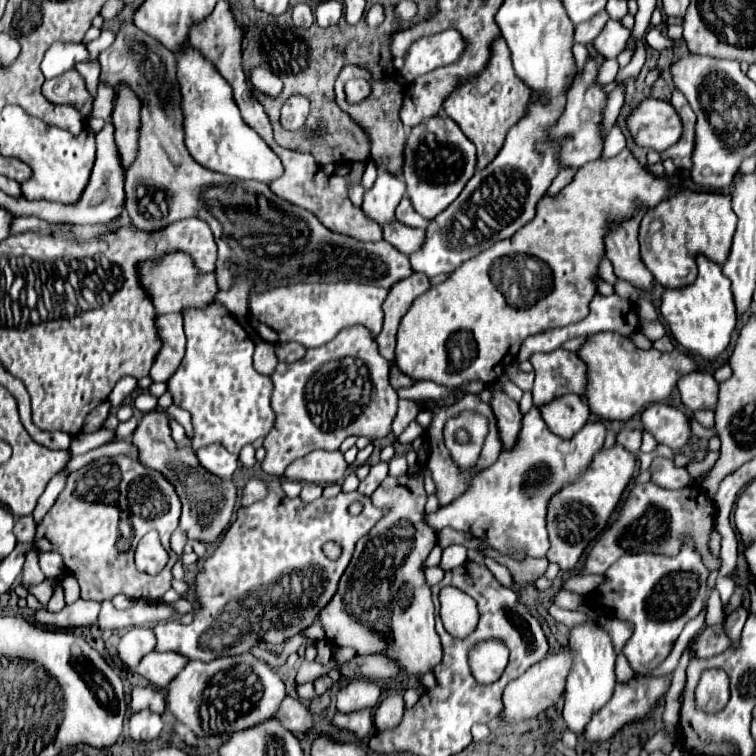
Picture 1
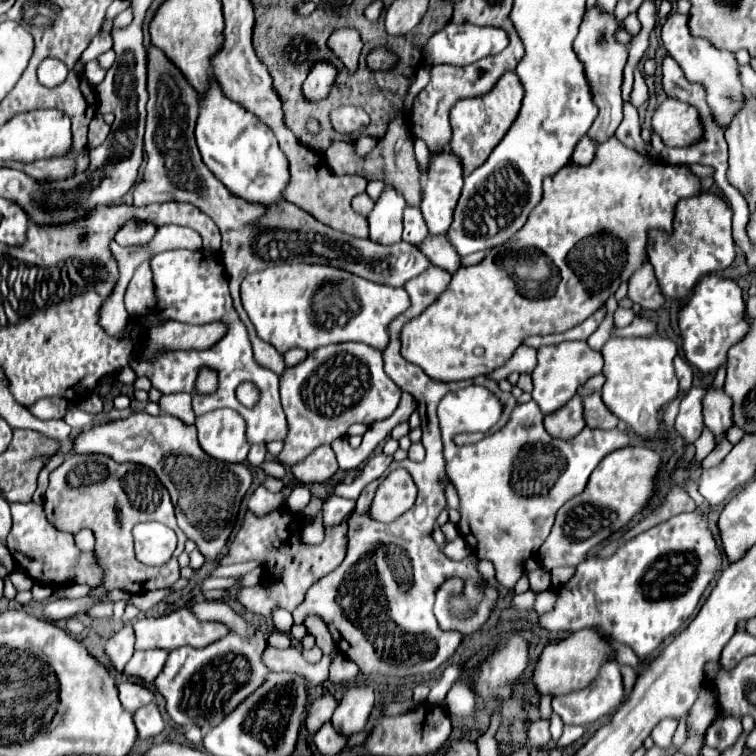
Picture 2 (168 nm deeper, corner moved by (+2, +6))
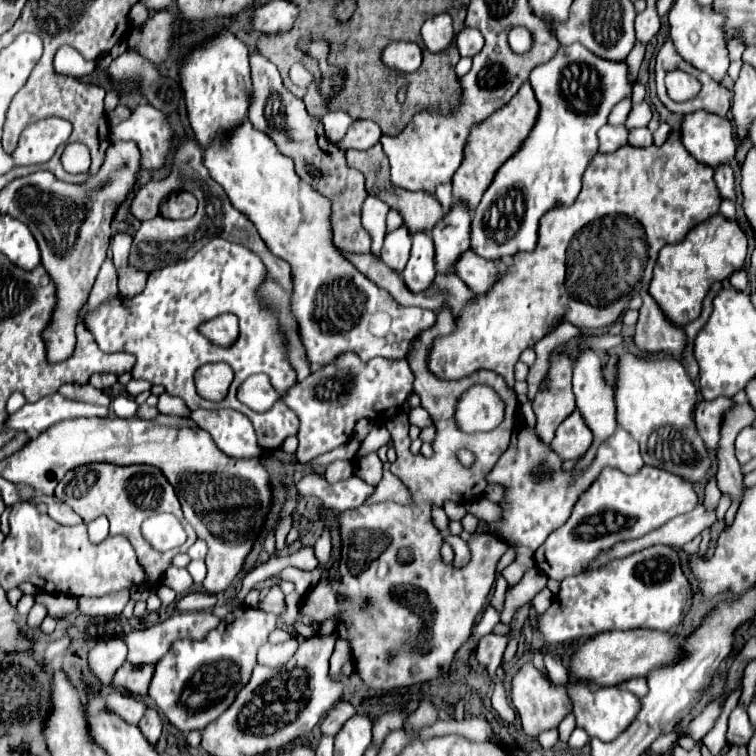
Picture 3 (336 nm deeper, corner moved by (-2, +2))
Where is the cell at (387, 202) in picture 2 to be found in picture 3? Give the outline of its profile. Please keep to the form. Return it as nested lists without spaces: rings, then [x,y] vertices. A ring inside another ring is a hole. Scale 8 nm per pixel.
[[[402,225],[400,229],[392,231],[390,235],[386,235],[384,247],[382,247],[382,261],[396,273],[402,273],[406,263],[408,263],[408,255],[410,255],[410,233],[408,229]]]

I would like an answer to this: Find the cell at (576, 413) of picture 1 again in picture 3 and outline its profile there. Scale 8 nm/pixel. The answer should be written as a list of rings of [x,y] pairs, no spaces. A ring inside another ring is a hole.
[[[576,409],[576,411],[572,411],[572,415],[568,419],[564,419],[560,423],[550,447],[562,459],[574,461],[588,451],[590,443],[592,443],[592,431],[588,429],[588,425],[584,423],[584,417]]]

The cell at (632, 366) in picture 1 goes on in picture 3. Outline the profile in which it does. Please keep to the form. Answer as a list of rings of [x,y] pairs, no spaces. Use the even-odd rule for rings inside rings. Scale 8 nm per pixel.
[[[620,353],[614,393],[618,425],[638,441],[646,465],[674,473],[690,483],[706,481],[710,473],[714,473],[714,459],[710,457],[694,421],[698,391],[680,361],[672,357],[644,361],[630,353]]]

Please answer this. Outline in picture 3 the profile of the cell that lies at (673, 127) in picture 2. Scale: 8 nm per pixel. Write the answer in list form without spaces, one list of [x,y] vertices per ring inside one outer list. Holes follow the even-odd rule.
[[[696,111],[684,117],[682,143],[696,161],[710,167],[730,163],[738,151],[732,121],[708,111]]]

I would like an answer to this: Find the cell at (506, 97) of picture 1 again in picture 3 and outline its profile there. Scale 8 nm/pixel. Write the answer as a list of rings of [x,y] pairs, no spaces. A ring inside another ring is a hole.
[[[524,83],[516,97],[512,97],[510,103],[506,103],[502,109],[492,113],[484,123],[476,125],[470,133],[468,145],[466,145],[466,157],[462,167],[456,171],[452,179],[452,195],[456,203],[464,203],[468,213],[476,209],[476,203],[480,203],[484,191],[488,189],[488,183],[492,183],[496,171],[510,159],[524,143],[524,137],[530,135],[532,127],[536,125],[538,119],[538,101],[536,95],[530,87],[530,83]]]

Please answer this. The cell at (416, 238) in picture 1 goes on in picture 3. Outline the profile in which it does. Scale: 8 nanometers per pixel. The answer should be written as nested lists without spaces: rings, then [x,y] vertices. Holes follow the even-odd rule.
[[[466,251],[456,263],[456,275],[476,293],[484,295],[506,273],[508,265],[502,261],[488,261],[474,251]]]

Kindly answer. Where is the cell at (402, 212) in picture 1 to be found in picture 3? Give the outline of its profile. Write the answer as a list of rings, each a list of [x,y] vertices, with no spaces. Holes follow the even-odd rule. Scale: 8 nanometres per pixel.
[[[426,233],[412,235],[412,257],[402,273],[406,287],[412,293],[422,293],[436,277],[434,269],[434,245]]]

